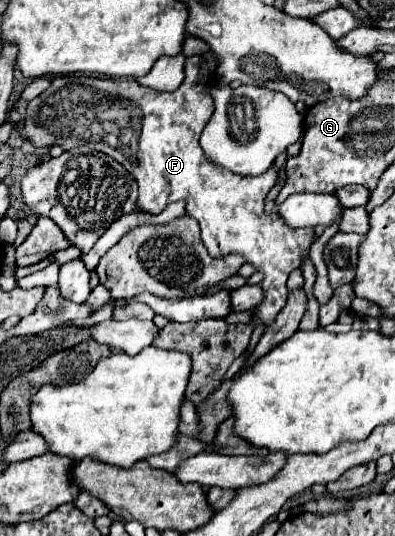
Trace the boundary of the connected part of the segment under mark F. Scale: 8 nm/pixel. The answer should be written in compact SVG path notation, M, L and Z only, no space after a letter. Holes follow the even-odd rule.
M187 57L185 61L185 81L173 93L159 93L153 89L141 87L137 81L129 79L99 79L99 77L53 77L49 89L45 89L39 97L29 101L25 115L23 137L31 141L35 147L47 145L63 145L71 149L75 145L95 145L97 151L103 151L117 159L137 181L139 199L137 205L149 213L161 213L173 201L185 201L185 215L199 221L201 239L211 257L225 257L231 253L239 253L247 263L255 267L255 271L263 273L265 279L259 283L263 289L263 301L253 307L253 321L257 325L269 327L281 307L287 301L287 277L291 271L299 269L303 259L309 255L309 249L315 241L315 229L293 229L283 223L279 215L265 215L264 200L267 191L275 185L277 169L271 167L267 173L257 177L241 177L231 171L223 171L211 163L203 155L199 147L199 135L207 121L213 115L213 99L205 91L211 79L203 79L199 75L199 57ZM133 129L139 129L139 145L137 157L133 157Z

